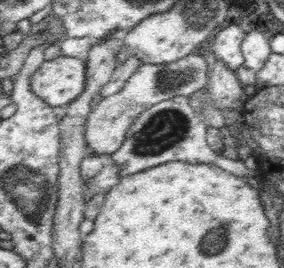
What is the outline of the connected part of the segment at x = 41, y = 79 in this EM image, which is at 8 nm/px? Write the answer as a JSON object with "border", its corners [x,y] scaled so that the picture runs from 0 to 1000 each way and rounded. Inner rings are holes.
{"border":[[[211,209],[162,224],[106,287],[113,343],[176,396],[243,392],[299,325],[299,224]]]}

